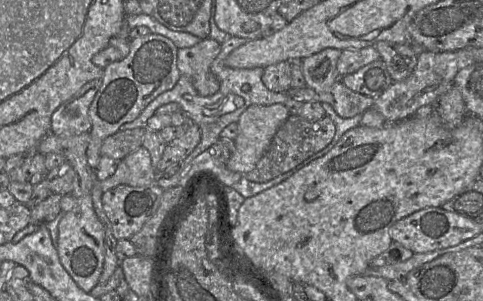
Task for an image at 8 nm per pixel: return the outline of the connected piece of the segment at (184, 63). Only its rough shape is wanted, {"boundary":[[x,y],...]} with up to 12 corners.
{"boundary":[[202,39],[178,49],[177,66],[199,95],[214,95],[220,83],[211,65],[221,44]]}

